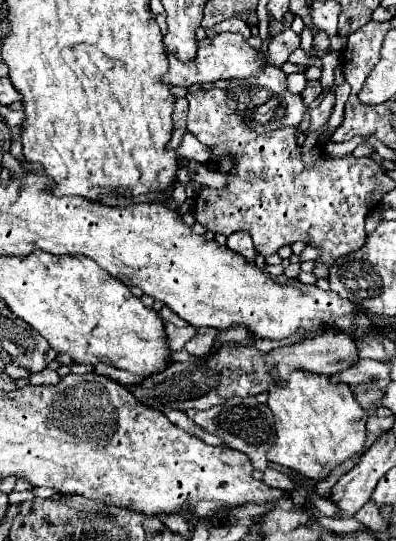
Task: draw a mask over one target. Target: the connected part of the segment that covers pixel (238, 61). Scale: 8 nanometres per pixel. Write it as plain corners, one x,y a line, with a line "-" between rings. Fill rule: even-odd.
221,32
213,38
197,40
197,54
189,62
181,62
175,58
175,54
169,54
169,70
163,76
165,84
171,86
183,86
189,88
193,84
207,84
207,82
217,82
217,80
229,80
229,78
251,78
261,72
265,56
257,60
259,50
249,48
245,38
241,34
231,34
231,32

